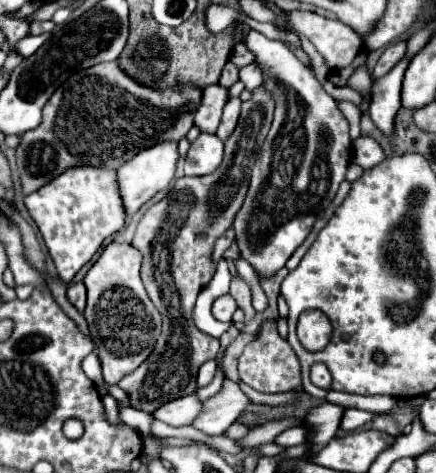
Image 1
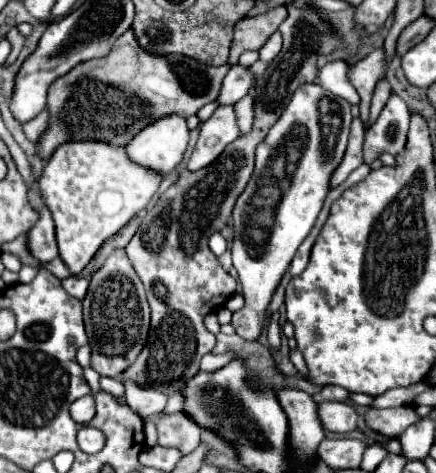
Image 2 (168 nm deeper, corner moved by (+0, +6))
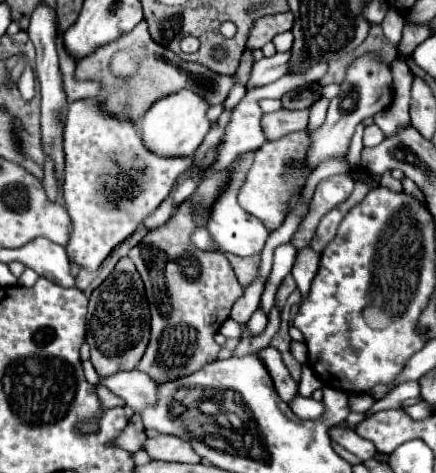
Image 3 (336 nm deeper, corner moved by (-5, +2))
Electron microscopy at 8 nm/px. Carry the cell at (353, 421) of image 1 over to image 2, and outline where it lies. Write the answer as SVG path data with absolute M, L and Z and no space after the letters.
M321 402L317 404L317 414L323 430L347 434L357 428L357 412L345 402Z

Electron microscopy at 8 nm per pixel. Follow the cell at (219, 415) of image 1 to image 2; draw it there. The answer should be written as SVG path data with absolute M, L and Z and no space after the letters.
M177 412L171 416L165 414L153 414L149 416L151 422L155 422L159 432L159 446L165 448L177 448L183 456L191 454L199 446L201 428L187 418L185 412Z

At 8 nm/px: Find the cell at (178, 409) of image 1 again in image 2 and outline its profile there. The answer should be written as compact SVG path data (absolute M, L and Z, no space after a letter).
M125 380L123 386L125 386L127 406L133 408L133 412L137 412L141 418L159 414L167 404L167 396L163 392L157 392L153 388L143 388L133 380Z

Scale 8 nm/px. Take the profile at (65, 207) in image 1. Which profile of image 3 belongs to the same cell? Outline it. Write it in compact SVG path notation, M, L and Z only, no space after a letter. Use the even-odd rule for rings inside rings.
M76 100L68 106L62 144L66 156L62 202L72 220L66 252L72 264L94 272L110 250L126 240L160 206L180 174L188 170L192 158L160 158L150 154L134 122L116 120L98 100ZM118 192L124 192L124 196L114 204L112 196Z

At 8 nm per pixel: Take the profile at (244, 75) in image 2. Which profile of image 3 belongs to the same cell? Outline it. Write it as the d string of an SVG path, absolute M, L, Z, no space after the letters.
M284 52L284 54L274 54L272 58L262 58L260 62L254 62L246 90L266 86L270 82L276 82L280 76L284 76L288 72L288 58L290 58L290 52Z

